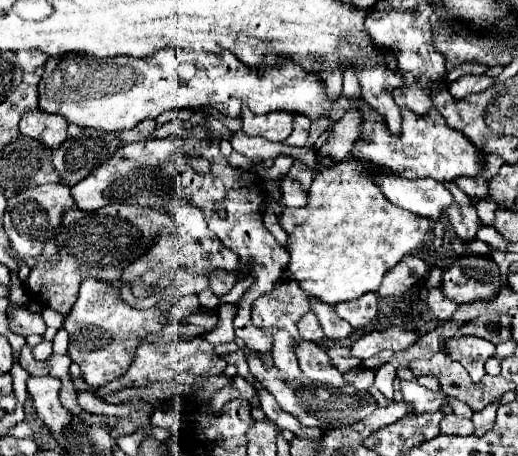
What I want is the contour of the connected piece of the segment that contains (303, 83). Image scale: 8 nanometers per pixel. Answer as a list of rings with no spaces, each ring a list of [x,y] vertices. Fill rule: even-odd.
[[[158,50],[148,58],[130,58],[130,56],[116,56],[116,58],[94,58],[86,54],[70,54],[70,56],[50,56],[44,64],[44,74],[38,84],[40,92],[40,110],[62,114],[68,122],[74,122],[82,128],[96,128],[104,132],[122,132],[134,128],[138,122],[146,118],[156,118],[166,110],[180,110],[180,108],[194,108],[194,106],[214,106],[218,110],[226,110],[230,118],[238,118],[242,106],[250,108],[252,112],[266,114],[274,110],[284,112],[300,112],[306,114],[310,120],[328,116],[330,120],[338,122],[344,112],[348,110],[348,100],[344,96],[338,102],[330,102],[324,92],[324,84],[316,74],[304,72],[298,64],[278,64],[268,68],[266,72],[258,72],[242,64],[232,52],[222,54],[208,54],[208,52],[186,52],[186,50]]]

